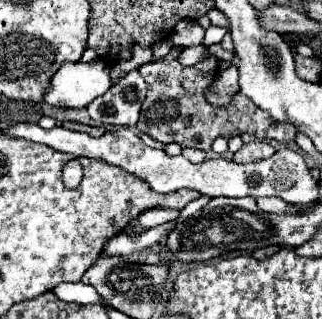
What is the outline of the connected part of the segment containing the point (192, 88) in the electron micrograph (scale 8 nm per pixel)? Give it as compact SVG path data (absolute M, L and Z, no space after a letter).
M174 47L170 51L170 55L166 55L164 59L146 63L140 67L142 77L148 83L148 95L142 103L142 111L140 111L140 119L138 119L138 129L142 133L150 135L152 139L156 139L160 143L178 143L182 147L194 147L194 149L204 149L204 151L210 149L210 145L216 137L230 139L230 137L242 135L242 133L254 135L256 139L268 137L268 139L276 139L282 143L294 141L294 137L296 137L294 127L290 127L288 123L274 123L274 119L270 119L270 115L266 115L266 111L258 109L242 93L238 93L226 109L210 105L204 99L204 89L218 75L218 59L208 57L204 61L196 63L194 67L182 67L176 61L178 51L182 51L182 47Z

